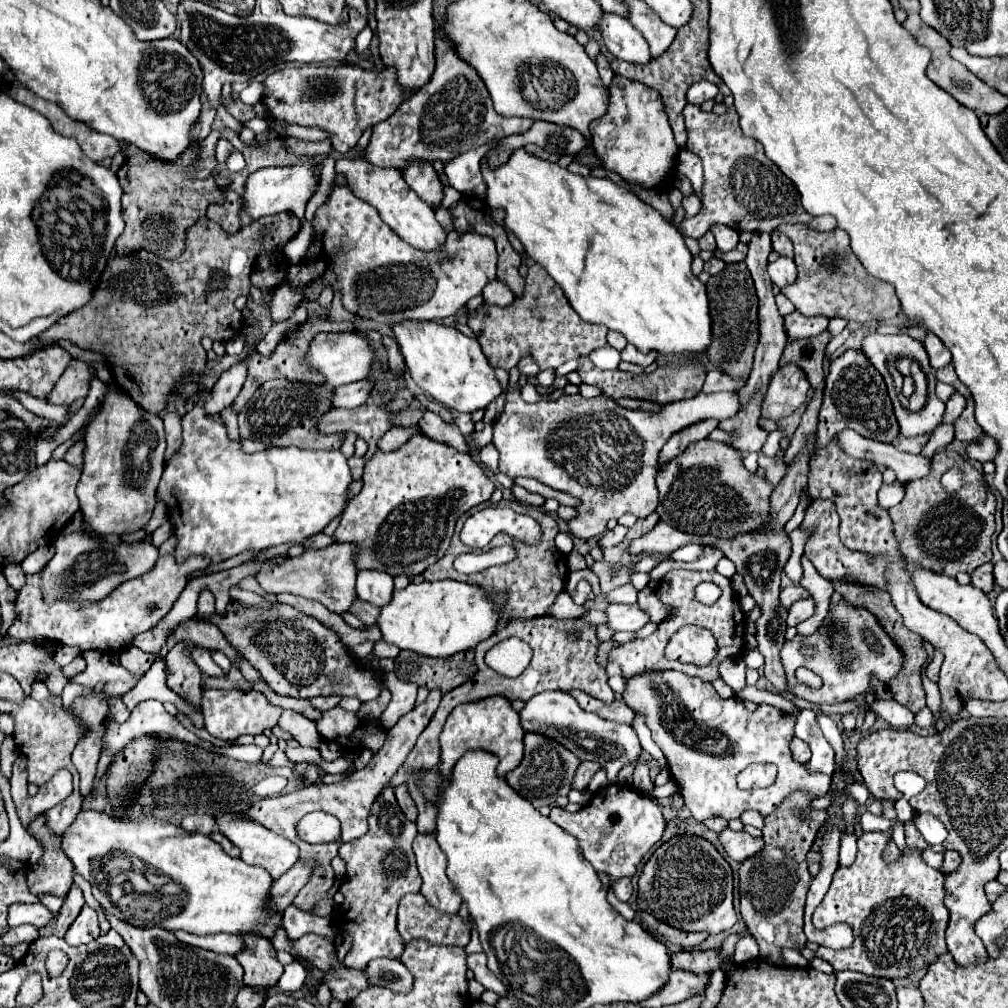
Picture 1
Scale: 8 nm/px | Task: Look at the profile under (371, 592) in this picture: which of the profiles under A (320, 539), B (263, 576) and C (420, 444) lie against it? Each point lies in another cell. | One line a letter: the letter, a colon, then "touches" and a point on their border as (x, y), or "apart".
A: apart
B: touches (354, 586)
C: touches (377, 571)

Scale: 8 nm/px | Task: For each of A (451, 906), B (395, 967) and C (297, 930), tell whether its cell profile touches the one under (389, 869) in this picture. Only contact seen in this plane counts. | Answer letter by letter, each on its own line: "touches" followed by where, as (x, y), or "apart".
A: touches (416, 862)
B: touches (379, 957)
C: touches (334, 925)

